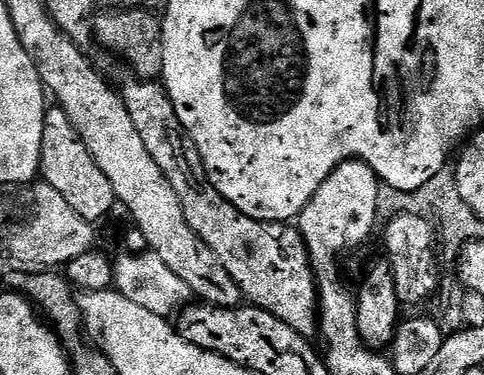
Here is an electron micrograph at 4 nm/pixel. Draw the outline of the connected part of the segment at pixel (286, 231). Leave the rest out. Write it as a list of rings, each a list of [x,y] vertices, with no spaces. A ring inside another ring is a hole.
[[[131,79],[119,85],[120,97],[126,110],[130,110],[130,119],[142,142],[146,142],[146,150],[150,150],[154,162],[162,166],[162,174],[166,174],[170,186],[174,186],[190,230],[218,254],[218,262],[222,262],[226,274],[238,282],[240,295],[249,305],[274,314],[274,318],[286,322],[286,326],[298,334],[315,337],[320,331],[320,289],[299,227],[288,222],[255,220],[226,202],[208,181],[208,171],[204,169],[196,143],[188,137],[182,122],[178,122],[174,102],[170,102],[163,83]]]

